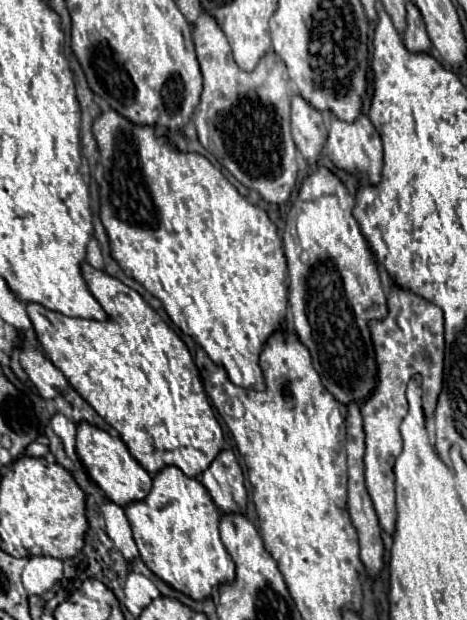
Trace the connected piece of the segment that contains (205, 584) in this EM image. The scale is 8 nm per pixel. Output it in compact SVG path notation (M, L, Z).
M167 466L159 474L153 476L153 488L151 488L149 496L145 500L129 504L125 508L125 514L133 528L133 540L139 548L141 560L155 576L159 576L171 588L183 592L185 596L189 596L193 600L205 600L205 598L215 596L217 584L229 584L229 580L233 580L235 564L219 538L219 512L217 512L209 492L205 490L205 486L199 480L185 476L175 466Z

